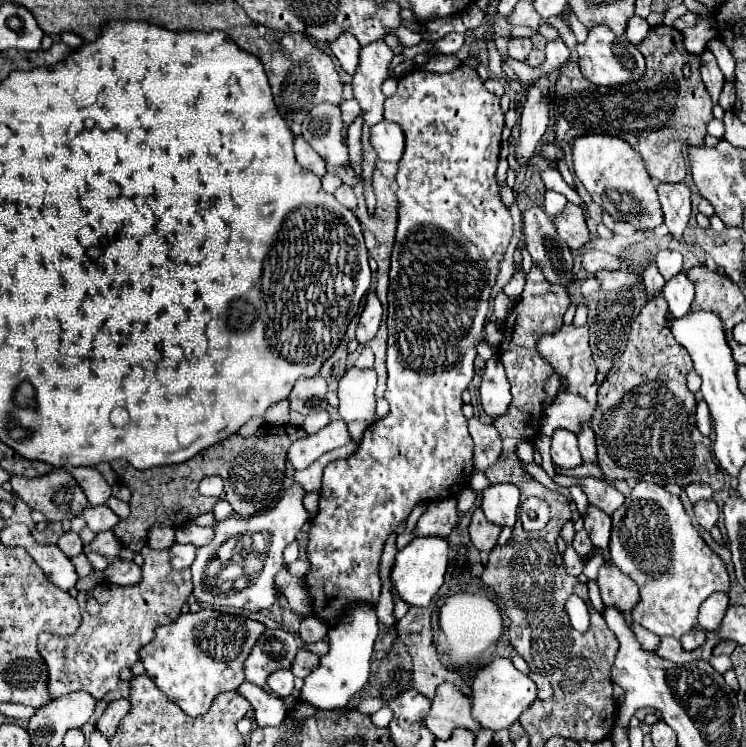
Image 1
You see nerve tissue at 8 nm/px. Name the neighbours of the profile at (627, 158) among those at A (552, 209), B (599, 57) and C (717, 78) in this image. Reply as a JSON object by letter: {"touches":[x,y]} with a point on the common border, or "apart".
{"A":"apart","B":"apart","C":"apart"}

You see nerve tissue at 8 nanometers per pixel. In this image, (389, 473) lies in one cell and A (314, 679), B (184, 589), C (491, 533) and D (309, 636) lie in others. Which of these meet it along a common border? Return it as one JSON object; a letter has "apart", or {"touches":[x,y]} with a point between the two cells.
{"A":{"touches":[348,607]},"B":"apart","C":"apart","D":{"touches":[321,619]}}

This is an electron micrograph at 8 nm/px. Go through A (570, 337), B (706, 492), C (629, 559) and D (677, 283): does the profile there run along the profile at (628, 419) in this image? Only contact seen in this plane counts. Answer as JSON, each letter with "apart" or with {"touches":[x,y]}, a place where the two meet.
{"A":{"touches":[596,402]},"B":{"touches":[701,482]},"C":{"touches":[650,481]},"D":{"touches":[666,302]}}

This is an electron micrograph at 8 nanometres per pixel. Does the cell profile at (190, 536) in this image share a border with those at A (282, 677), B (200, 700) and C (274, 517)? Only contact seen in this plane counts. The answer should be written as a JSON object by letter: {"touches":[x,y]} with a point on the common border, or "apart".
{"A":"apart","B":"apart","C":{"touches":[211,538]}}

